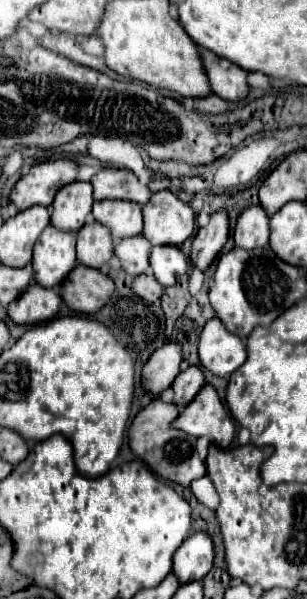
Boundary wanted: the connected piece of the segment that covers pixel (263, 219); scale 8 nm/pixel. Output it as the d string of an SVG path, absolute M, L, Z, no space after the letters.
M251 206L241 212L237 224L235 224L235 244L245 250L261 248L269 244L271 236L271 218L261 206Z

